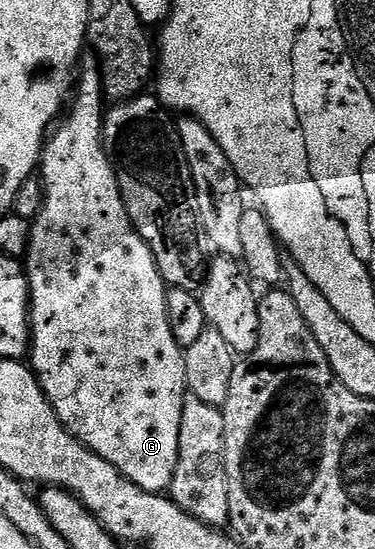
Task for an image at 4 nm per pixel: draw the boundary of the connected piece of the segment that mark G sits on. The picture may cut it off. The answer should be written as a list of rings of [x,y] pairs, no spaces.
[[[97,69],[84,70],[81,71],[80,77],[77,79],[72,101],[69,103],[64,117],[57,123],[56,129],[47,137],[46,144],[42,147],[40,181],[44,197],[42,208],[38,211],[38,217],[33,219],[30,228],[30,247],[24,259],[26,278],[30,281],[30,352],[28,362],[38,378],[38,382],[42,385],[46,398],[52,404],[56,416],[70,434],[79,438],[89,450],[96,452],[96,456],[104,456],[104,460],[108,460],[108,464],[115,466],[123,476],[130,478],[132,484],[136,484],[153,494],[161,494],[169,491],[180,452],[180,416],[184,412],[184,400],[188,393],[186,388],[186,355],[183,347],[176,344],[176,336],[172,336],[172,328],[168,324],[167,284],[156,268],[152,248],[148,248],[148,244],[144,244],[142,237],[134,231],[134,225],[122,199],[118,173],[114,171],[114,166],[110,162],[102,143],[102,120],[104,117],[102,102],[104,103],[104,95],[101,73]]]

